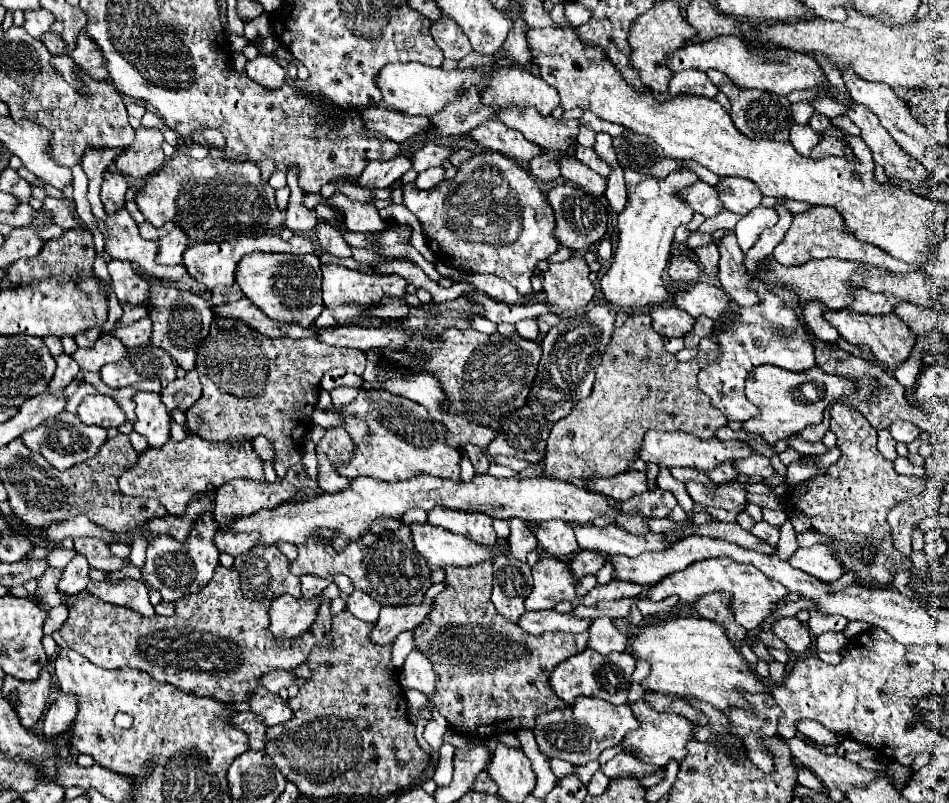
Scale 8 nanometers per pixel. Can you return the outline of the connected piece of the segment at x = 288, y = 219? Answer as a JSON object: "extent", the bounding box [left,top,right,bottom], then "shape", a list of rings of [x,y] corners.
{"extent":[285,168,317,232],"shape":[[[293,168],[287,172],[287,182],[291,188],[289,206],[285,212],[285,226],[293,232],[307,232],[313,230],[317,224],[317,214],[313,210],[307,210],[303,204],[303,190],[297,186],[297,172]]]}

